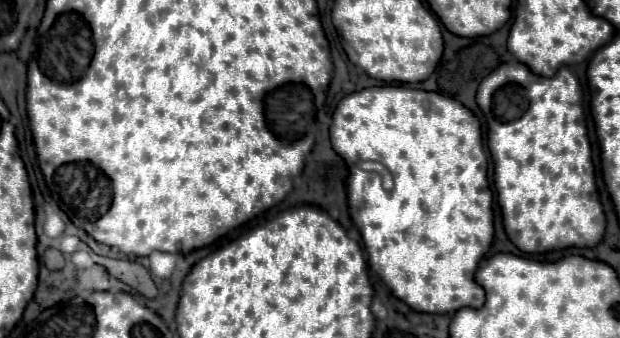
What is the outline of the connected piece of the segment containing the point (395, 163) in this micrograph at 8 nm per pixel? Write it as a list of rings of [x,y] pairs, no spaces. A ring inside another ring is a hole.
[[[386,84],[377,87],[369,87],[363,91],[351,93],[341,99],[333,113],[333,123],[330,127],[330,139],[333,149],[343,155],[347,167],[349,167],[349,179],[347,179],[347,195],[349,195],[349,213],[353,223],[361,229],[363,243],[369,255],[371,269],[385,281],[385,285],[403,299],[409,307],[425,313],[451,313],[461,307],[481,307],[485,303],[485,291],[481,285],[475,283],[475,269],[479,261],[488,252],[493,241],[493,193],[489,189],[487,181],[487,155],[483,159],[483,141],[481,141],[481,123],[469,111],[465,105],[461,105],[457,99],[451,99],[441,93],[423,91],[407,85]],[[373,163],[381,163],[391,175],[393,175],[393,187],[383,187],[383,175],[373,169]]]

